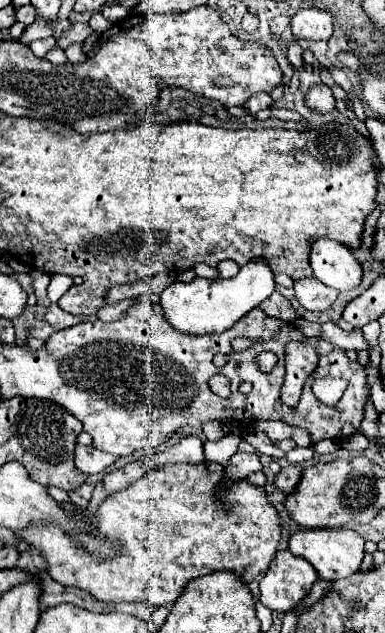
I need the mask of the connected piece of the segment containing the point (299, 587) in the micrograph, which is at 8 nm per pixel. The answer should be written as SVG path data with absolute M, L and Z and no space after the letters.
M289 550L277 552L259 584L259 602L269 610L287 612L309 594L315 580L315 568L305 558L293 556Z

